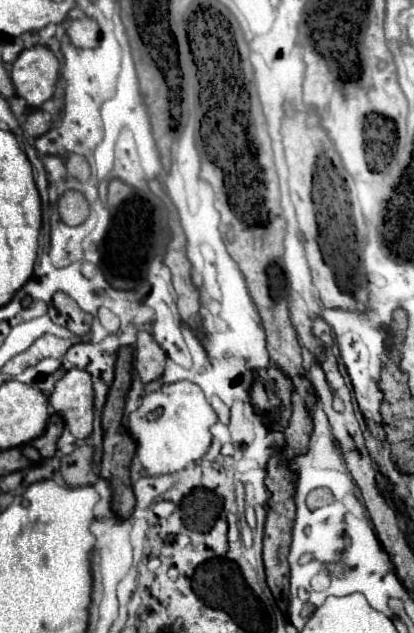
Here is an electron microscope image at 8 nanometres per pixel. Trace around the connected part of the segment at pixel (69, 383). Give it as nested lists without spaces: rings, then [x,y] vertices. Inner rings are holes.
[[[69,370],[55,382],[49,404],[61,414],[75,438],[87,438],[93,430],[93,386],[85,370]]]

